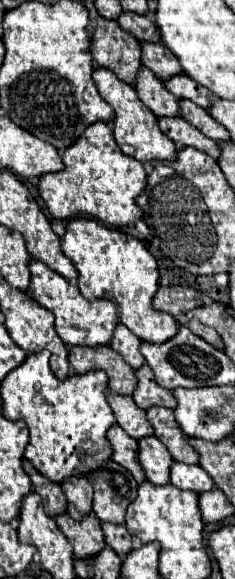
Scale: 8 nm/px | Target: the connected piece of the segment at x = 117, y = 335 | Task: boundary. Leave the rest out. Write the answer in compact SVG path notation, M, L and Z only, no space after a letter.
M118 324L118 332L114 332L114 344L110 344L134 370L146 364L144 356L140 354L140 340L122 324Z

